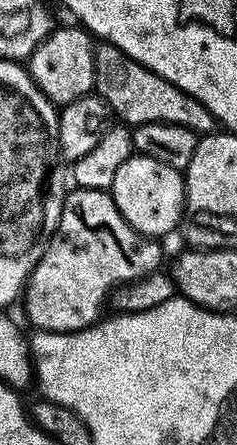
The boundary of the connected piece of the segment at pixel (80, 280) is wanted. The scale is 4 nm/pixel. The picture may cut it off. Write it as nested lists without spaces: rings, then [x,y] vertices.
[[[70,189],[65,195],[57,231],[25,284],[23,303],[30,324],[37,330],[50,330],[56,334],[70,334],[96,326],[102,321],[106,313],[105,306],[107,310],[107,303],[117,287],[127,286],[143,276],[158,273],[161,245],[160,241],[138,234],[131,228],[131,224],[127,224],[127,220],[123,220],[109,190]]]

